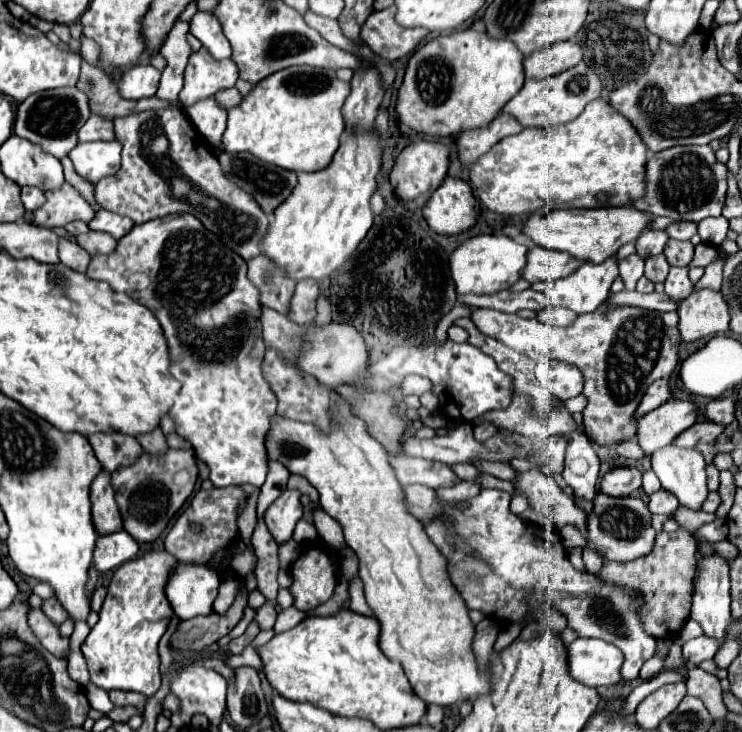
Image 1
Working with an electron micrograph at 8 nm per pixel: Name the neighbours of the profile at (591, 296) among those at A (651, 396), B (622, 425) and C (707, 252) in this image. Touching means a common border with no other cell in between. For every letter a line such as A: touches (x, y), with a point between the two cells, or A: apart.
A: apart
B: touches (591, 312)
C: apart

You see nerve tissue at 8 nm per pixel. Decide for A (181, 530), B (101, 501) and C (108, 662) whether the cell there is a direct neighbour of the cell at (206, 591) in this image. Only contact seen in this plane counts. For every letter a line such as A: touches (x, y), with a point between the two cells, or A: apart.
A: touches (192, 563)
B: apart
C: touches (164, 589)

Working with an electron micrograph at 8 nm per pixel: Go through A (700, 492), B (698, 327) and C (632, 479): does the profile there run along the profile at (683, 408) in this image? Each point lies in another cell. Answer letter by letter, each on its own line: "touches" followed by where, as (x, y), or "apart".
A: touches (660, 447)
B: apart
C: apart

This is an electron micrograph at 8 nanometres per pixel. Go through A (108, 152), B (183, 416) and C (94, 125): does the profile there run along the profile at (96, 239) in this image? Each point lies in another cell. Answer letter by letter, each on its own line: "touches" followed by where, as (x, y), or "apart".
A: apart
B: touches (107, 253)
C: apart

